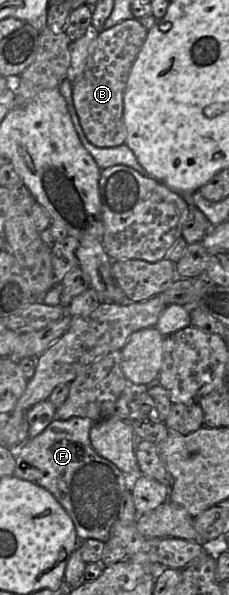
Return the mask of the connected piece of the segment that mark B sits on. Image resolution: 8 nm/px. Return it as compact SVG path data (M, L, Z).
M137 18L127 19L99 32L89 47L82 75L73 83L73 103L87 139L96 147L109 148L125 143L123 99L126 83L148 34Z

